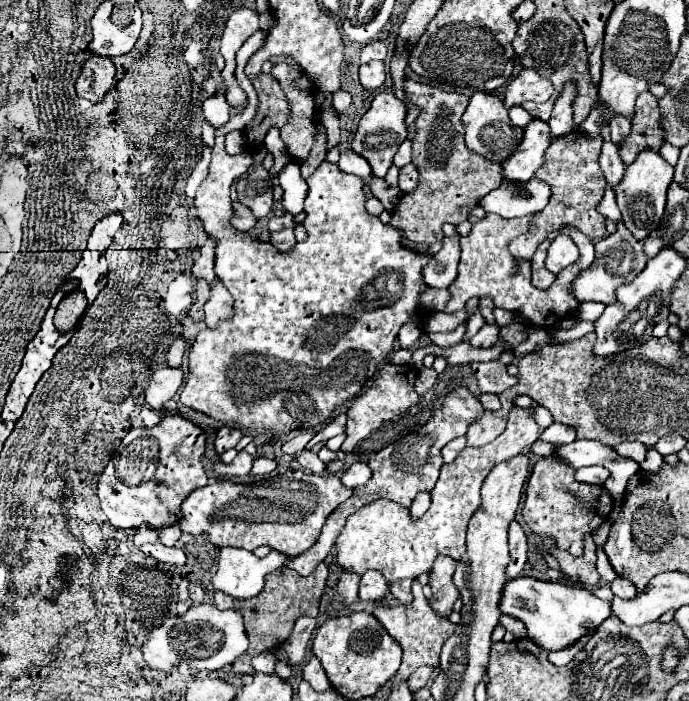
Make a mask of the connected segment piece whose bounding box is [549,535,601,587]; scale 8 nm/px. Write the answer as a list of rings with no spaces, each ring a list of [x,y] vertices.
[[[587,535],[585,537],[585,553],[583,553],[583,557],[571,557],[571,553],[561,551],[557,547],[551,547],[549,551],[559,561],[561,571],[565,571],[565,573],[569,573],[573,577],[579,577],[581,583],[587,585],[587,587],[595,587],[601,581],[601,577],[599,577],[599,573],[595,569],[595,549],[597,547],[595,547],[593,537]]]

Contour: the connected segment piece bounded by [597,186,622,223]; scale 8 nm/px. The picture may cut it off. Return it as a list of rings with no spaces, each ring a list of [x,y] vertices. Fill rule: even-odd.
[[[606,186],[603,199],[599,203],[597,210],[606,219],[618,223],[622,219],[622,215],[618,209],[615,193],[611,187]]]

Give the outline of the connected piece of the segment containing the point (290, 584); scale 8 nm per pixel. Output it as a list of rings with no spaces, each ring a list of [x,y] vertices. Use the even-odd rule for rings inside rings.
[[[321,563],[309,577],[301,577],[297,571],[293,571],[289,567],[283,567],[283,569],[273,571],[265,577],[263,591],[253,599],[239,601],[239,599],[233,599],[233,597],[229,597],[221,591],[215,591],[214,604],[217,609],[241,611],[241,615],[245,619],[245,631],[247,631],[251,643],[249,643],[249,649],[245,651],[245,655],[241,657],[241,673],[255,675],[251,659],[259,653],[273,651],[279,645],[283,645],[283,641],[287,641],[287,637],[293,631],[295,621],[301,615],[317,617],[319,603],[321,603],[321,597],[325,593],[325,585],[327,585],[327,575],[329,575],[329,567],[325,563]]]

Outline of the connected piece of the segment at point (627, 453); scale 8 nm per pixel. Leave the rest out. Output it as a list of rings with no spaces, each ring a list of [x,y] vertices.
[[[621,443],[615,447],[615,451],[623,457],[629,457],[629,459],[635,459],[637,463],[643,463],[645,457],[647,457],[647,447],[643,443]]]

